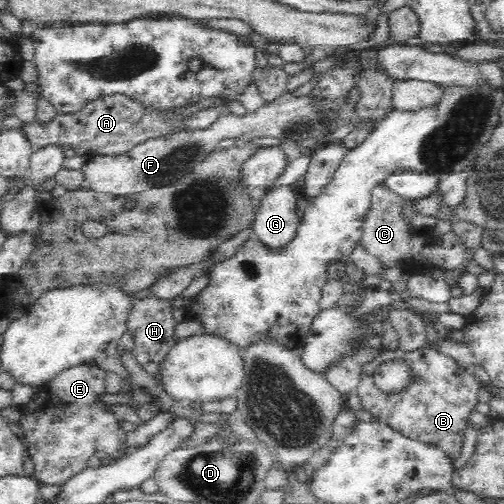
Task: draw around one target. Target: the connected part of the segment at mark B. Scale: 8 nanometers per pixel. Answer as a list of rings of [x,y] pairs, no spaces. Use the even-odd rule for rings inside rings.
[[[420,348],[413,352],[396,349],[382,351],[373,362],[363,367],[360,383],[355,388],[364,410],[368,410],[379,421],[392,425],[402,431],[405,436],[427,444],[434,444],[445,450],[450,457],[461,456],[463,438],[468,426],[468,416],[478,403],[479,380],[471,370],[457,364],[452,357],[440,352],[437,348]],[[386,362],[404,362],[410,370],[410,382],[404,390],[395,393],[382,392],[376,387],[375,376],[377,369]]]

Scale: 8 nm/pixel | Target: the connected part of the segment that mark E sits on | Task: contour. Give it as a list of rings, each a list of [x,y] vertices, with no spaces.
[[[79,365],[60,372],[51,382],[34,388],[31,400],[21,407],[22,418],[20,427],[24,439],[24,448],[34,464],[34,476],[42,484],[63,485],[72,476],[84,470],[86,461],[94,456],[95,452],[104,452],[110,455],[126,452],[124,436],[126,432],[118,426],[119,420],[112,412],[105,410],[104,401],[100,396],[106,394],[105,373],[98,367]]]

